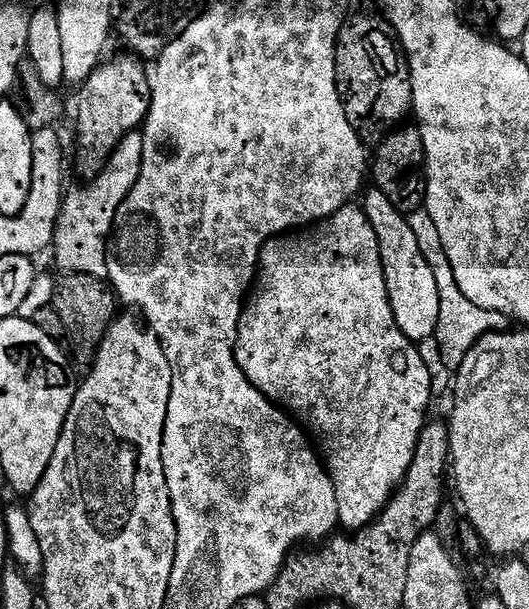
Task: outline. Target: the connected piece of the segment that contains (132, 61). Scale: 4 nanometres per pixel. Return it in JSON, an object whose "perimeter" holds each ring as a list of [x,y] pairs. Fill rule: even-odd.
{"perimeter":[[[127,55],[131,57],[115,57],[110,61],[110,59],[104,60],[98,67],[94,69],[89,75],[89,79],[84,81],[81,88],[78,90],[79,93],[79,158],[76,159],[75,165],[79,168],[79,173],[83,176],[82,180],[84,182],[89,182],[95,180],[95,178],[101,175],[101,171],[106,165],[111,162],[111,156],[114,155],[116,147],[122,143],[129,134],[136,132],[142,126],[143,122],[147,120],[147,112],[151,106],[151,83],[149,80],[149,69],[147,69],[142,60],[135,55]]]}

